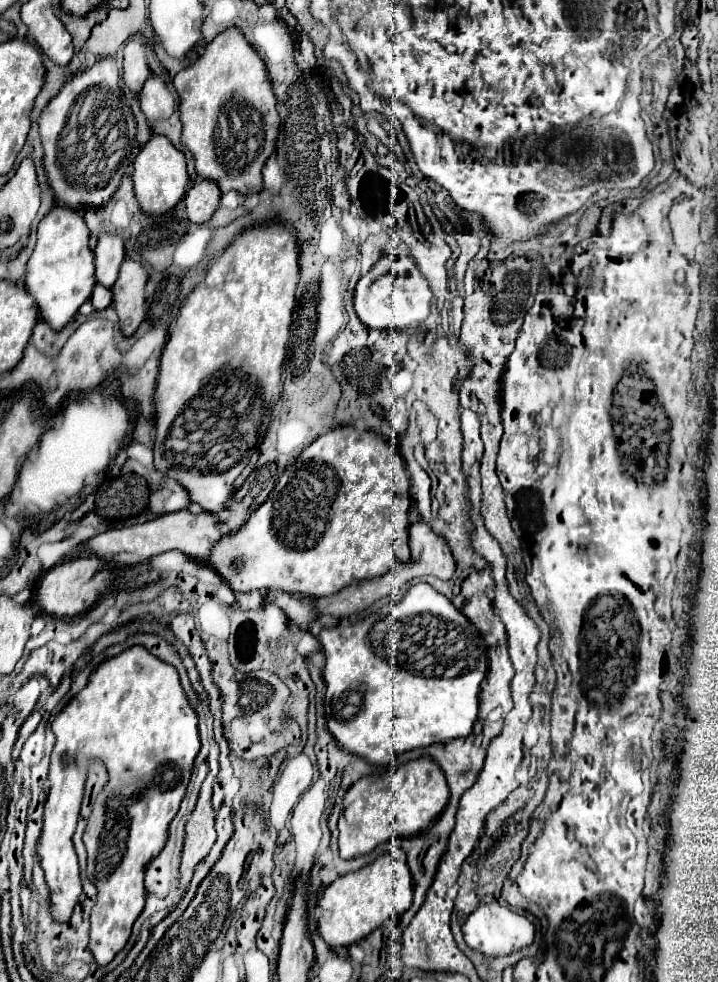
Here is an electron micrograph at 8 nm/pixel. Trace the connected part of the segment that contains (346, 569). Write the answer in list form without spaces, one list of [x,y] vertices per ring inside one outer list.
[[[337,427],[331,429],[329,433],[321,435],[317,441],[313,441],[313,445],[309,445],[301,457],[295,459],[293,465],[289,465],[285,469],[285,473],[277,479],[275,489],[269,493],[267,501],[249,517],[249,521],[235,533],[235,535],[225,535],[221,537],[221,541],[217,541],[217,545],[211,549],[209,561],[207,565],[211,569],[215,569],[233,591],[285,591],[285,593],[301,593],[305,597],[325,597],[331,593],[337,593],[341,587],[347,587],[353,581],[367,581],[373,577],[381,577],[387,573],[387,569],[391,569],[399,559],[401,559],[401,551],[407,551],[407,529],[409,529],[409,477],[407,477],[407,467],[405,467],[405,459],[401,457],[401,453],[391,447],[383,437],[371,433],[371,431],[363,431],[357,433],[353,427]]]

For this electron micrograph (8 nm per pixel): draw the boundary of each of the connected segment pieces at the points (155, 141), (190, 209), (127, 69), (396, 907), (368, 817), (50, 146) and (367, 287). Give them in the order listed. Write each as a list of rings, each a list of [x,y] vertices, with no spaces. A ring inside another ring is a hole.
[[[153,135],[147,145],[141,149],[141,153],[135,157],[135,171],[133,171],[133,183],[135,183],[135,197],[139,201],[139,207],[147,215],[163,215],[169,209],[173,209],[185,195],[189,175],[185,167],[185,157],[179,149],[171,145],[171,141],[163,135]]]
[[[199,179],[185,195],[187,203],[187,217],[193,223],[207,223],[221,199],[219,187],[209,179]]]
[[[135,35],[127,41],[125,49],[125,61],[123,61],[123,83],[133,91],[139,93],[143,83],[149,77],[149,65],[145,61],[145,39]]]
[[[395,849],[359,871],[341,875],[335,883],[325,887],[319,899],[319,933],[329,947],[349,947],[365,939],[373,929],[381,927],[393,915],[405,913],[413,903],[413,879],[407,867],[407,855]]]
[[[421,757],[401,765],[399,769],[361,777],[349,787],[343,799],[343,815],[339,817],[339,851],[343,859],[371,853],[377,845],[391,837],[409,837],[429,827],[429,823],[445,809],[449,787],[445,773],[431,757]]]
[[[111,57],[101,59],[85,73],[75,75],[71,81],[67,81],[59,95],[53,97],[41,111],[37,123],[43,147],[43,165],[55,197],[73,209],[101,207],[105,201],[109,201],[119,187],[121,177],[125,175],[131,159],[131,149],[135,147],[135,119],[119,89],[119,73],[115,61]]]
[[[385,251],[385,255],[363,275],[355,287],[355,311],[363,325],[369,329],[409,329],[417,327],[429,315],[431,289],[419,273],[409,253]]]

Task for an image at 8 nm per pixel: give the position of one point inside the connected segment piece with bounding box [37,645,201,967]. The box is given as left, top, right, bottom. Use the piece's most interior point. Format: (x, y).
(133, 715)

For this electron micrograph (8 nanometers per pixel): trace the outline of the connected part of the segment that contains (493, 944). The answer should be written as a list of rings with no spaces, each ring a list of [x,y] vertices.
[[[491,901],[491,903],[479,903],[477,909],[467,917],[463,925],[463,935],[467,945],[475,951],[481,951],[483,955],[509,955],[517,949],[527,947],[533,941],[535,927],[527,917],[511,911],[507,905]]]

